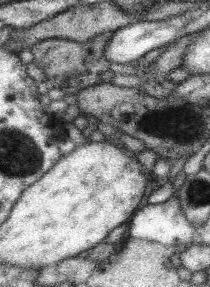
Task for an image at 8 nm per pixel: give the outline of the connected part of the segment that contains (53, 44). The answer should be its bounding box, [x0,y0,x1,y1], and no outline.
[28,33,113,95]

